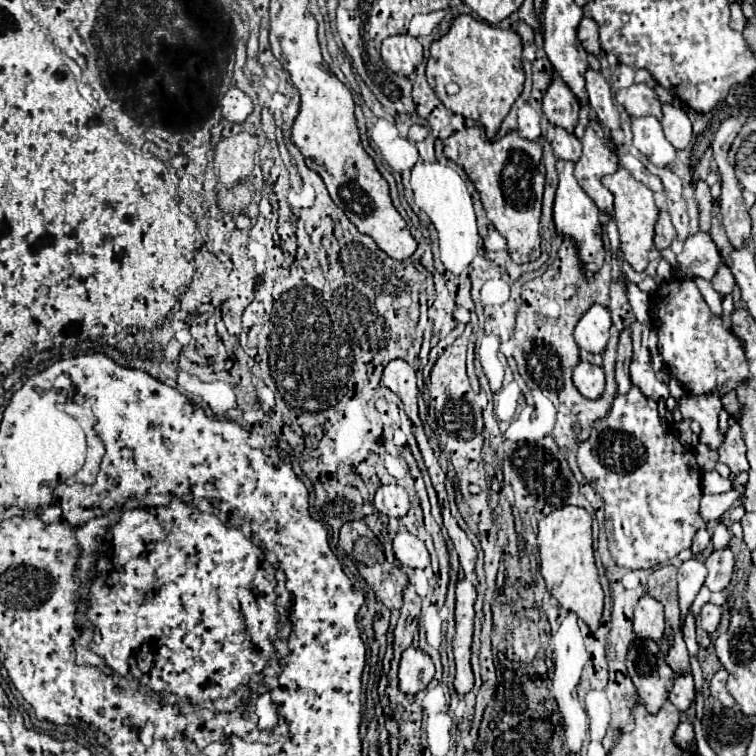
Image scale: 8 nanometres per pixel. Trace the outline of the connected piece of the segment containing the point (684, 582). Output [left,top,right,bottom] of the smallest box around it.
[678,558,706,616]

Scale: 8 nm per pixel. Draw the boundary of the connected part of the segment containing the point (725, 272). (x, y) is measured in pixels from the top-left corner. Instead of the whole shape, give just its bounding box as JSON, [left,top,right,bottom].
[712,266,734,296]

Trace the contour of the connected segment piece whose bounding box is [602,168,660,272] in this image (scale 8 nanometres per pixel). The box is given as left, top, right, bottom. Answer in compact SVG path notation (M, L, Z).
M618 168L614 174L606 176L602 182L614 194L614 222L620 232L622 256L636 272L642 272L648 266L648 252L654 246L654 242L652 242L654 226L656 226L658 212L660 212L654 202L654 194L648 186L634 180L630 176L630 172L626 172L626 168Z

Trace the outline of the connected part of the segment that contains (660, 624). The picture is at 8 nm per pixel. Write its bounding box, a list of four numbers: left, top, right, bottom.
[634,596,664,640]

